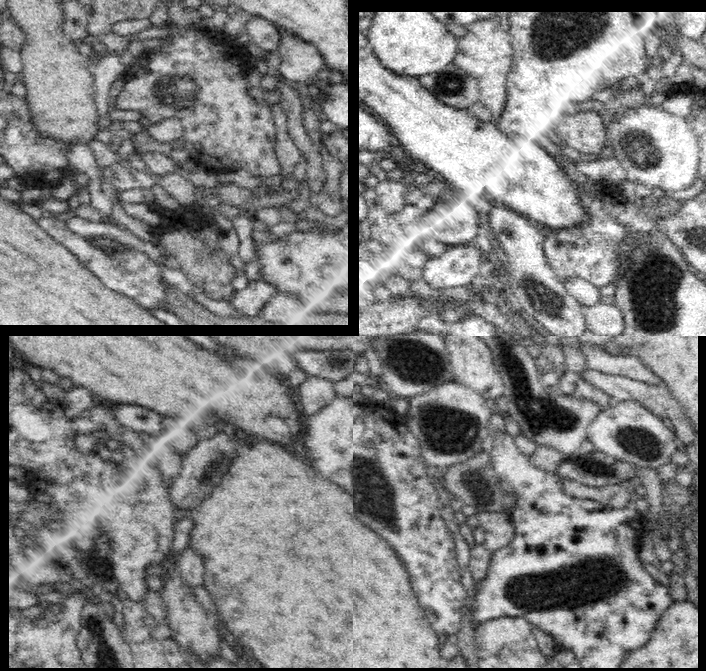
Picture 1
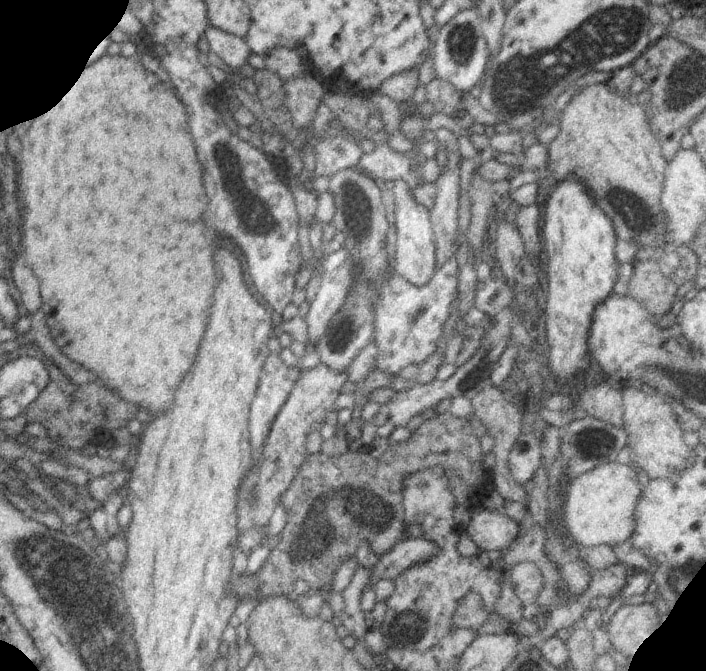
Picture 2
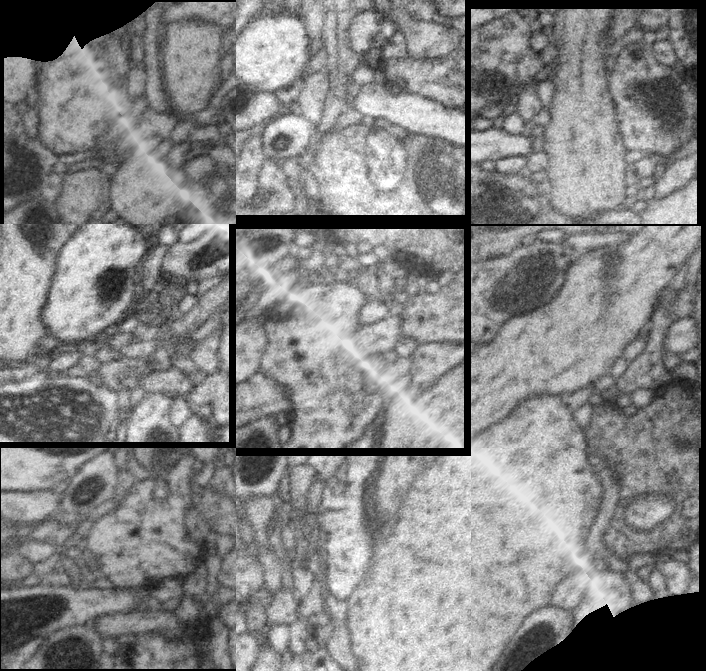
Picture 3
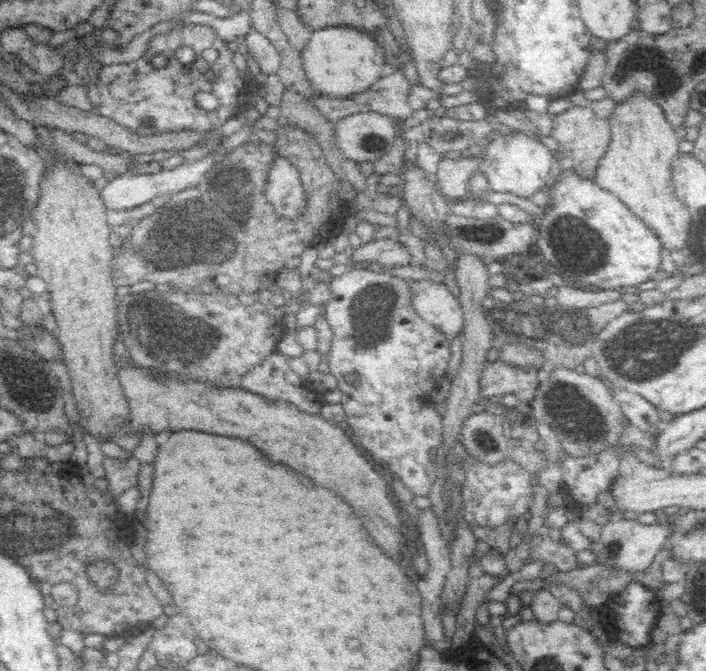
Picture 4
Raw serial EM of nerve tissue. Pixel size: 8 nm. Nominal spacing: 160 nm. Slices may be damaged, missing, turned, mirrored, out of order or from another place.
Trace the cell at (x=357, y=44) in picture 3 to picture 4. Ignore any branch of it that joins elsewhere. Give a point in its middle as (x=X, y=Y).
(x=264, y=56)

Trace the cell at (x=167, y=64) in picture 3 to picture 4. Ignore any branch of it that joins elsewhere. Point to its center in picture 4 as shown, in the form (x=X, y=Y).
(x=423, y=0)

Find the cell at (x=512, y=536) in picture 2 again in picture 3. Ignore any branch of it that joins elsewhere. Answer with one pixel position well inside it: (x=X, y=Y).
(x=413, y=113)

